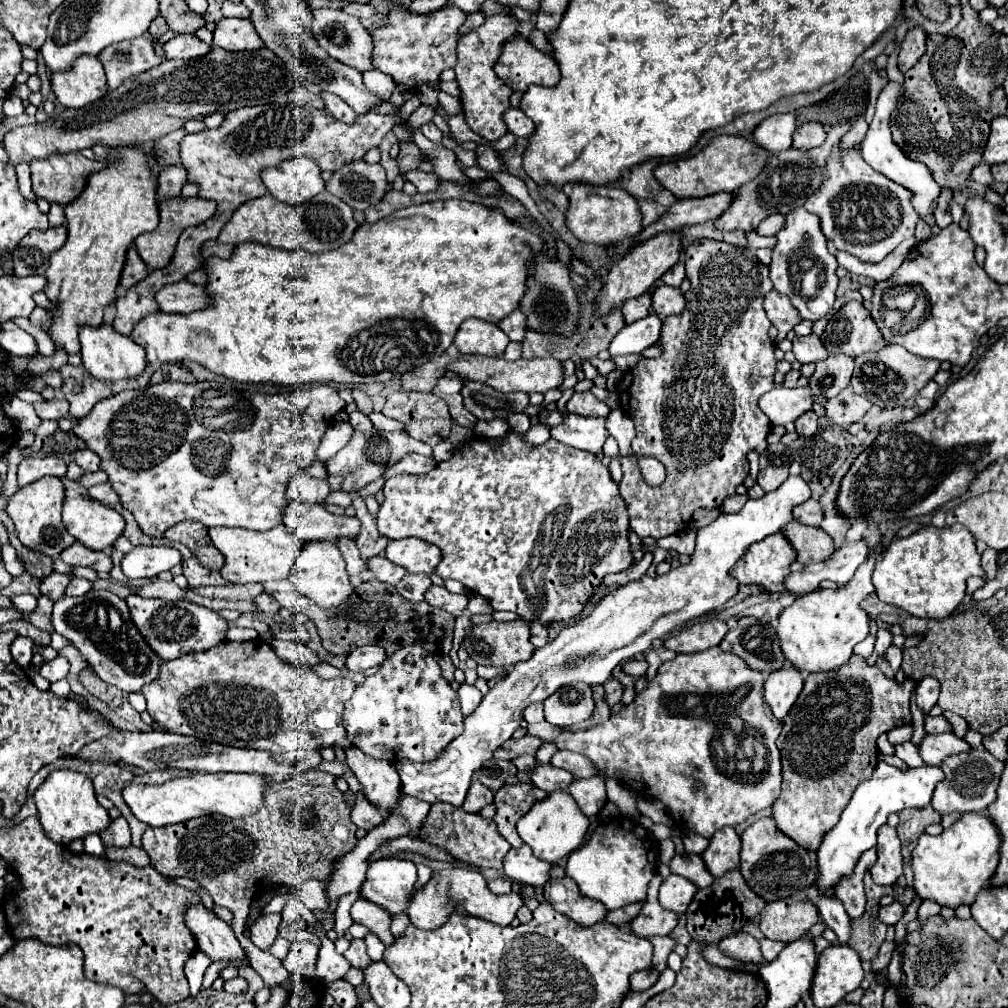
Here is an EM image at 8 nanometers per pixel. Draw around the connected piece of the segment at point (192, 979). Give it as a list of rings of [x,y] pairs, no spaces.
[[[194,951],[192,957],[188,959],[188,963],[186,963],[186,977],[188,977],[188,983],[190,983],[190,993],[194,993],[194,995],[198,993],[200,981],[204,977],[206,969],[210,967],[210,963],[212,963],[212,959],[206,953],[202,953],[202,951]]]

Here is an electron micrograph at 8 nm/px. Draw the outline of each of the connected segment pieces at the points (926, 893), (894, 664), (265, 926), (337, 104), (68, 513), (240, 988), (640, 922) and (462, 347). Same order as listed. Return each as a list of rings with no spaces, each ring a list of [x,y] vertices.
[[[964,813],[950,829],[942,835],[922,835],[912,857],[914,891],[922,899],[932,899],[938,905],[972,905],[982,887],[990,883],[998,869],[998,851],[1002,839],[988,815]]]
[[[891,645],[884,656],[884,658],[889,662],[891,668],[897,672],[901,668],[903,653],[902,650],[894,645]]]
[[[268,913],[260,915],[254,925],[250,927],[250,941],[262,949],[268,951],[278,935],[278,925],[280,925],[280,913]]]
[[[322,93],[322,99],[324,99],[324,103],[326,103],[326,109],[328,109],[338,121],[342,121],[342,123],[346,123],[346,125],[352,125],[352,123],[356,121],[356,113],[352,111],[352,107],[350,107],[348,103],[340,101],[340,97],[336,97],[336,95],[332,95],[332,93]]]
[[[86,497],[64,501],[64,525],[72,537],[94,551],[114,545],[124,531],[124,519],[120,513]]]
[[[234,977],[224,983],[224,991],[228,993],[246,993],[246,989],[248,989],[248,981],[244,977]]]
[[[656,872],[656,877],[648,885],[648,899],[642,905],[640,915],[630,923],[632,933],[638,937],[652,937],[652,935],[670,935],[670,931],[678,925],[680,917],[668,909],[662,909],[658,903],[658,892],[663,882]]]
[[[468,319],[464,325],[460,325],[454,345],[462,355],[486,355],[486,357],[498,357],[504,353],[508,345],[508,337],[500,331],[498,325],[480,321],[480,319]]]

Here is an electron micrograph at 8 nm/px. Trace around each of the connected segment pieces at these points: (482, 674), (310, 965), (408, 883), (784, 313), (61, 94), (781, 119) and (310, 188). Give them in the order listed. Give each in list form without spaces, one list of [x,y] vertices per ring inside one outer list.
[[[481,666],[476,669],[479,678],[483,678],[486,681],[500,676],[504,672],[504,668],[495,666]]]
[[[294,941],[290,943],[288,955],[282,961],[282,965],[288,969],[288,973],[298,977],[314,977],[316,973],[316,961],[318,961],[318,945],[310,941]]]
[[[386,857],[368,867],[360,893],[364,899],[384,907],[390,915],[396,915],[408,909],[408,897],[416,879],[416,865],[412,861]]]
[[[770,291],[766,297],[764,297],[764,311],[768,315],[768,319],[772,321],[772,325],[778,329],[780,333],[780,339],[786,337],[786,333],[798,325],[802,319],[798,317],[796,309],[792,307],[790,299],[784,297],[782,293],[776,293],[776,291]]]
[[[80,57],[68,73],[52,75],[52,91],[56,99],[68,109],[80,109],[98,101],[108,93],[108,83],[100,59]]]
[[[794,113],[786,115],[772,115],[764,119],[752,133],[752,143],[768,153],[780,153],[790,149],[792,133],[796,129]]]
[[[292,157],[262,171],[262,181],[270,195],[288,205],[302,205],[324,191],[320,167],[308,157]]]

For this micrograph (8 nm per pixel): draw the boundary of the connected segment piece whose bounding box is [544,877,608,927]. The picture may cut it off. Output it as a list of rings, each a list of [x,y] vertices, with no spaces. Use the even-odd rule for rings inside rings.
[[[550,879],[544,885],[544,899],[562,915],[570,917],[572,921],[576,921],[582,927],[592,927],[596,923],[600,923],[606,917],[606,909],[604,905],[596,903],[596,901],[588,901],[588,897],[584,897],[578,889],[578,885],[570,879]]]

